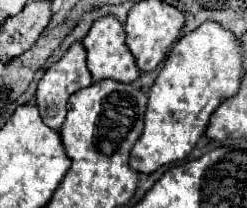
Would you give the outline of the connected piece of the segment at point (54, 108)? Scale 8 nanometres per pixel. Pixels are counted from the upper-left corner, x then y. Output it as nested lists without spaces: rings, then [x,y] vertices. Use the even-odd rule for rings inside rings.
[[[75,42],[75,44],[67,50],[67,54],[65,54],[59,62],[55,62],[55,64],[43,74],[43,78],[41,78],[39,84],[37,84],[37,94],[35,94],[35,98],[37,98],[37,108],[39,108],[39,114],[41,114],[43,122],[45,122],[49,128],[59,130],[61,124],[65,122],[65,116],[67,116],[67,100],[69,100],[69,96],[71,96],[73,92],[81,90],[81,88],[87,88],[89,84],[91,84],[91,76],[89,76],[87,68],[85,68],[85,48],[83,48],[81,42]]]

